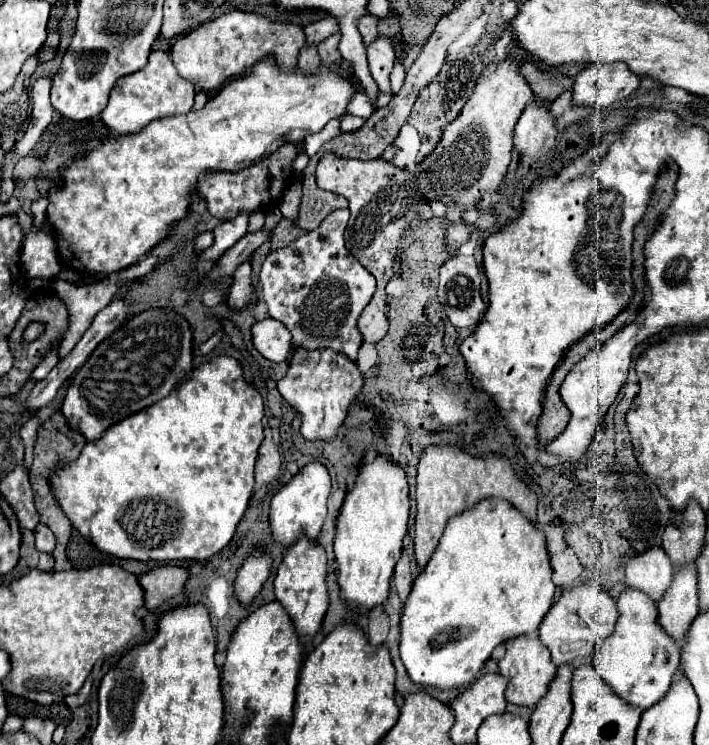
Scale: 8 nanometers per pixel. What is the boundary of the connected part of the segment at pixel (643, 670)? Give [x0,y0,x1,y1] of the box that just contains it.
[594,588,680,710]

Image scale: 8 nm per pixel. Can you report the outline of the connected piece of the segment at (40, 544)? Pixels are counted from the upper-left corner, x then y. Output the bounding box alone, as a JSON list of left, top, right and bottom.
[34,524,54,552]

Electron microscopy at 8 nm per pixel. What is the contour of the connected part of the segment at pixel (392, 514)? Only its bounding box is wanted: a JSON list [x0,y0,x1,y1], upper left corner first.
[334,458,408,610]

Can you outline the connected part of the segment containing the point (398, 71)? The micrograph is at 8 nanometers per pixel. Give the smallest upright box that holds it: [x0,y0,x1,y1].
[390,60,408,94]

